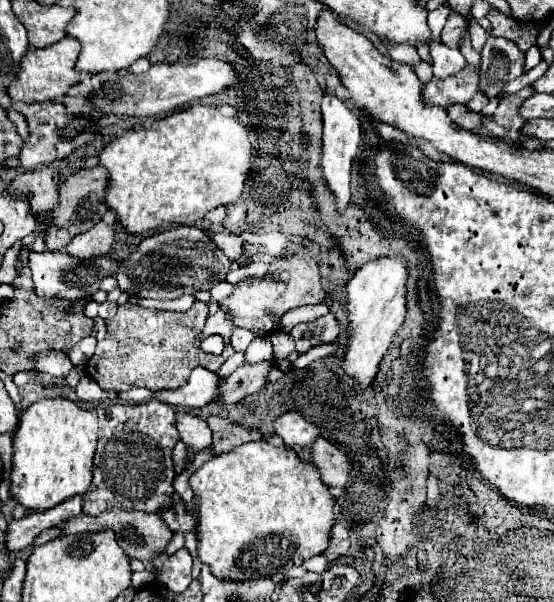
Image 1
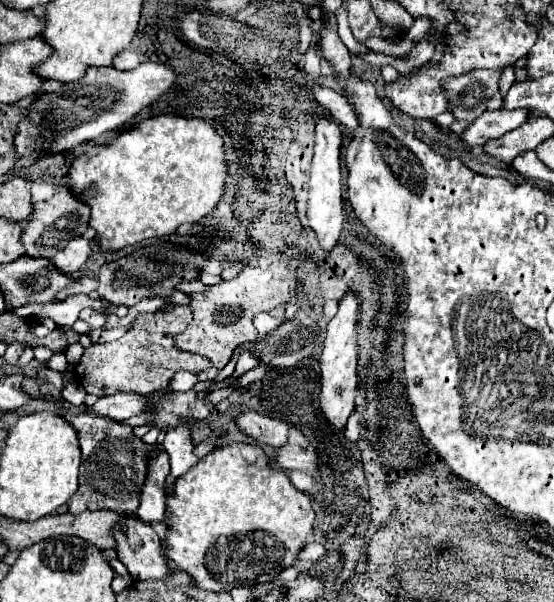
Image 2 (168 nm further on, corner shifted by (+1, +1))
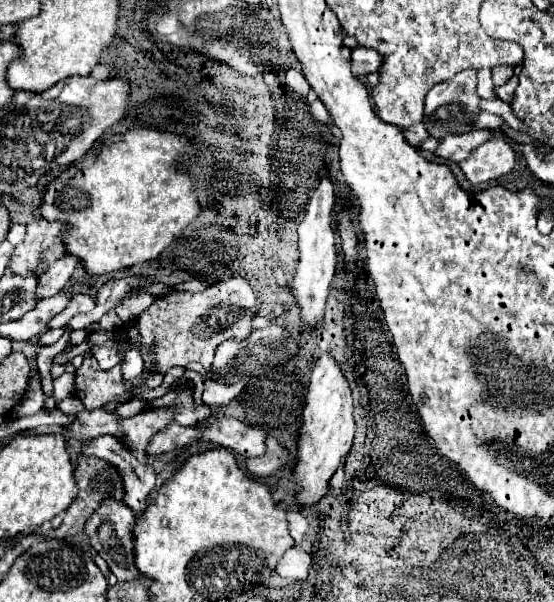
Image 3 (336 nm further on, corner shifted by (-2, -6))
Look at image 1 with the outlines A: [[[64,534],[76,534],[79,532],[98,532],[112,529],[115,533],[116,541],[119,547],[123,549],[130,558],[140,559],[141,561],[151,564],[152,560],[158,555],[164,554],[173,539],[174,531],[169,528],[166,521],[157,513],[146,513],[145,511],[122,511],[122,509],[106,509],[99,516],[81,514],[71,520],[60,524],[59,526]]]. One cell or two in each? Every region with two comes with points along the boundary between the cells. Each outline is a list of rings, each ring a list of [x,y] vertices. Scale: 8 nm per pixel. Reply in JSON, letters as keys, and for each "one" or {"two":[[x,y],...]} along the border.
{"A":"one"}

